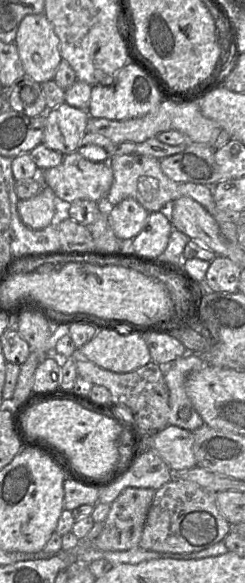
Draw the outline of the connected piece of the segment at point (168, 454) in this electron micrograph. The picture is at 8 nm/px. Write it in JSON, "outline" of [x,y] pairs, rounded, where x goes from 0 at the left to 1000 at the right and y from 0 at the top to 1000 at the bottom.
{"outline":[[[682,729],[637,741],[624,772],[673,791],[702,810],[751,810],[800,799],[788,775],[788,741]]]}

